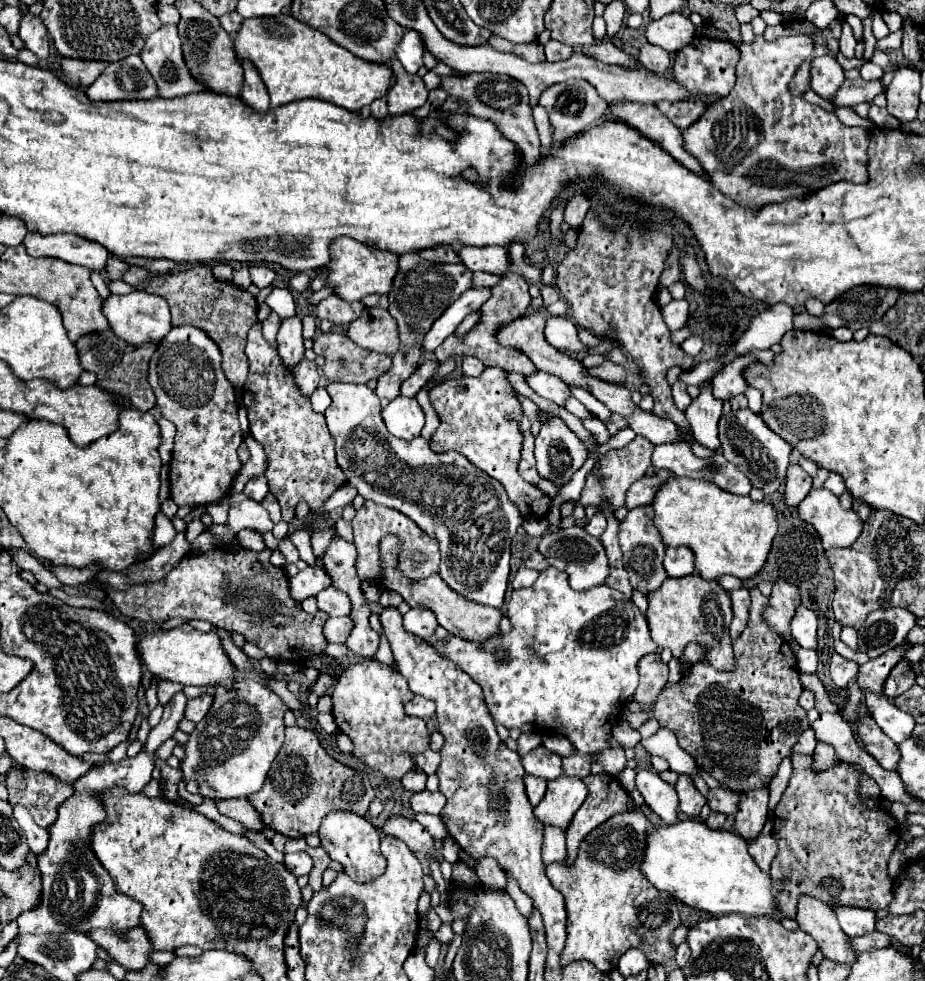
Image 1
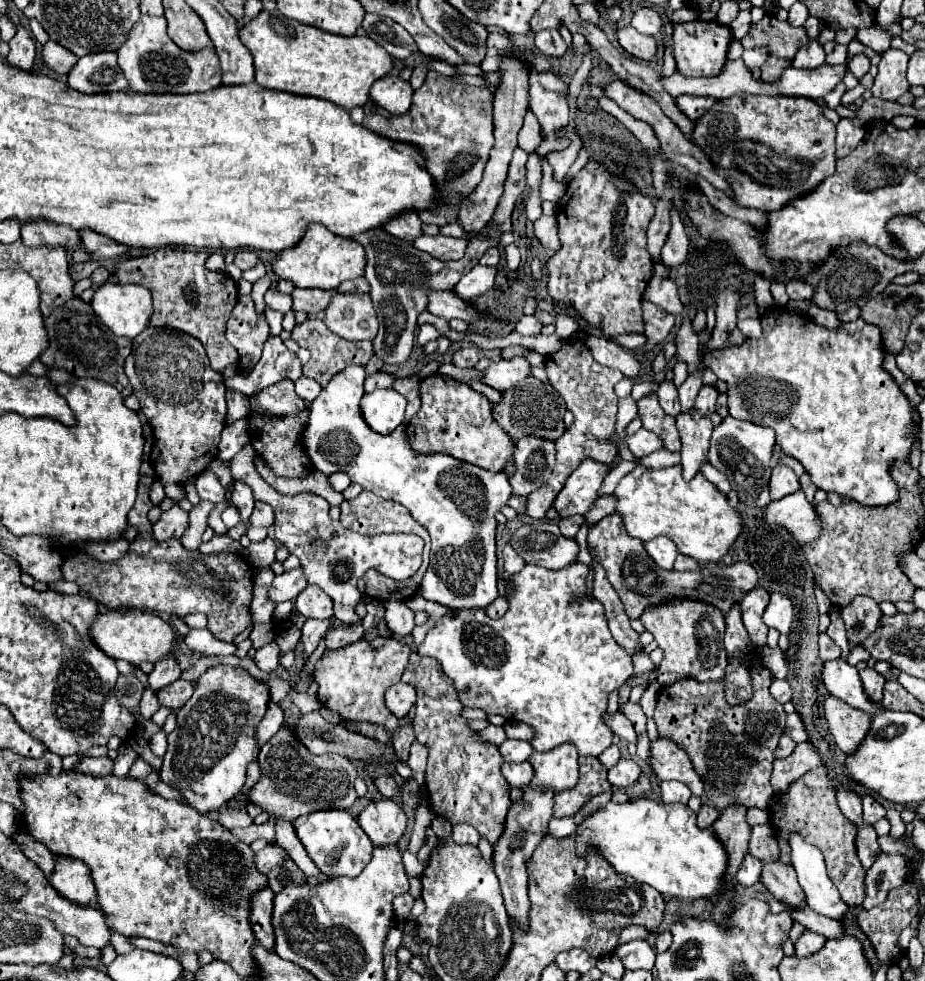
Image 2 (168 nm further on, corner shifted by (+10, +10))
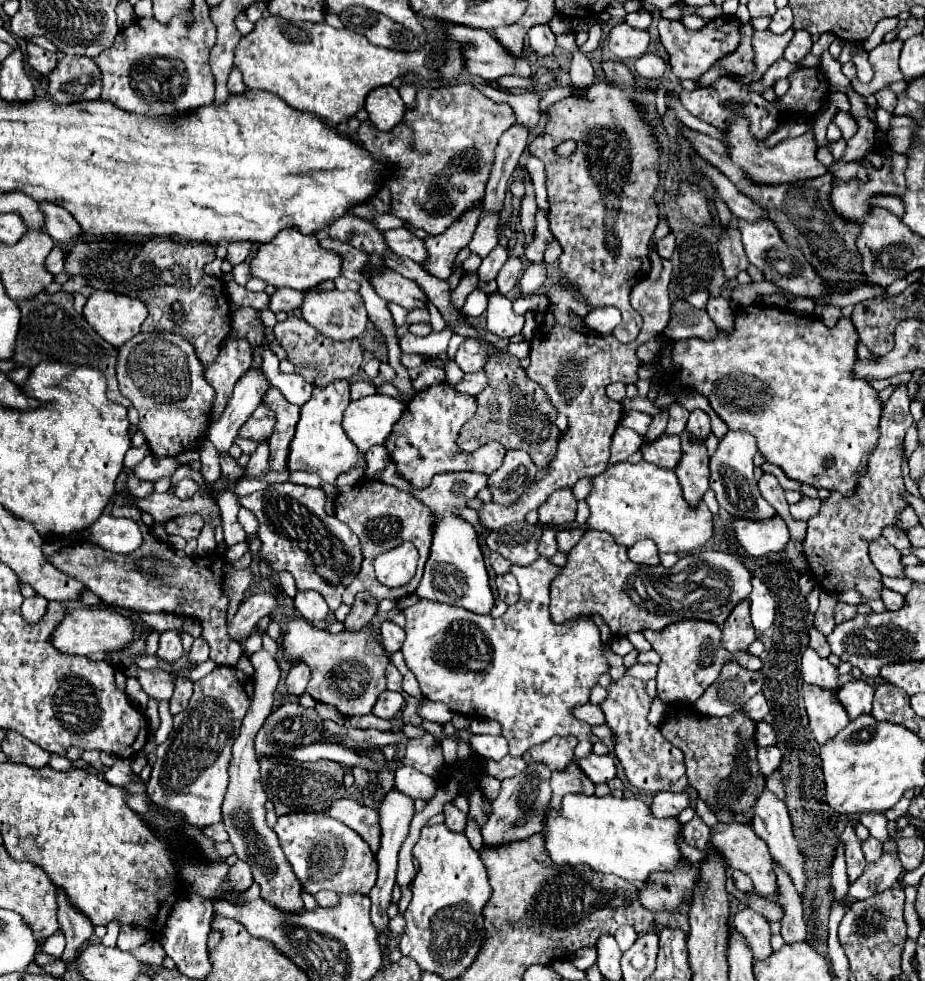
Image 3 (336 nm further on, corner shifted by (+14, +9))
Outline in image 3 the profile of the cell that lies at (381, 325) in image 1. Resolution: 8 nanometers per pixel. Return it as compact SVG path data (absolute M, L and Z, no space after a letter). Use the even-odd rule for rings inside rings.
M324 291L324 293L308 293L308 297L304 299L302 307L302 317L316 327L322 335L328 335L334 341L350 341L356 339L364 333L366 325L368 325L368 317L366 317L366 309L364 309L364 301L360 297L358 291Z

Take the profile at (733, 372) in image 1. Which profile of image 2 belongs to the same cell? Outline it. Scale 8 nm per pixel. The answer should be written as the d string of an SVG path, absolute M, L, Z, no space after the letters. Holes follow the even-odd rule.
M704 386L700 392L698 392L698 398L696 398L696 404L694 404L694 410L702 416L712 416L716 412L714 404L716 404L716 398L718 398L718 392L716 392L716 386Z

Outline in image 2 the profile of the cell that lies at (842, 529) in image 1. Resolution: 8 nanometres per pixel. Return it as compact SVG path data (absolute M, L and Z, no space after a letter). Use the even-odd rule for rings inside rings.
M796 492L770 502L764 510L764 524L786 528L798 544L812 542L822 530L814 504L806 500L804 492Z

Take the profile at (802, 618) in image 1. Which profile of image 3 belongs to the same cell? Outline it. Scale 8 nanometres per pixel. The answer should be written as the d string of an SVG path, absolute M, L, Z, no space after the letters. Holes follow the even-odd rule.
M754 577L752 579L752 593L750 593L750 615L752 615L752 625L756 631L764 633L774 625L776 619L776 601L770 595L768 587Z

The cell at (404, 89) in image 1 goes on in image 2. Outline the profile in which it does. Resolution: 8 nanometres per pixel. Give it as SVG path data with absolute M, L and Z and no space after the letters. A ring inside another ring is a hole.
M384 76L370 88L370 100L392 116L400 116L410 108L412 92L410 82L404 82L398 76Z

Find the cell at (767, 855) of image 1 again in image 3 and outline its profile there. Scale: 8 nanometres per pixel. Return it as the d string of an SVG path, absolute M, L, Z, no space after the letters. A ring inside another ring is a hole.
M734 871L734 873L732 873L732 879L734 879L734 883L736 883L736 887L738 887L740 891L744 891L744 893L752 891L752 879L746 877L742 871Z

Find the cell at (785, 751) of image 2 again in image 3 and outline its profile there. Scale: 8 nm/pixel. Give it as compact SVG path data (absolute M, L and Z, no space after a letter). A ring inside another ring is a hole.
M760 747L758 761L760 761L760 771L768 777L782 763L782 751L778 747Z

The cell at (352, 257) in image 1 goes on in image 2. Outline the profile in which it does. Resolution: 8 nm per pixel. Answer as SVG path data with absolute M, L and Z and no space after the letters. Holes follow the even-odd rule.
M312 224L306 228L300 242L292 248L286 248L276 254L272 260L272 272L282 278L290 280L296 288L320 288L332 290L338 288L344 280L352 280L362 276L362 268L366 266L366 256L358 242L350 242L348 238L330 234L322 224Z

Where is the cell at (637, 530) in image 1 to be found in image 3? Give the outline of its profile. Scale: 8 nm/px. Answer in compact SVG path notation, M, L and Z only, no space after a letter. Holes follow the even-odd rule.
M588 531L578 541L578 545L568 553L568 563L564 565L562 573L554 579L550 585L550 615L556 623L564 623L570 619L576 619L580 615L592 617L594 613L602 615L602 619L610 625L614 635L628 635L630 631L660 631L670 623L682 621L682 619L702 619L702 621L714 621L722 625L726 617L732 613L732 609L748 599L750 595L750 579L752 573L744 567L744 563L728 553L718 551L700 551L686 555L678 561L678 565L664 569L662 565L650 567L650 565L638 565L630 563L628 547L622 547L610 539L604 531ZM694 593L694 609L684 609L684 599Z

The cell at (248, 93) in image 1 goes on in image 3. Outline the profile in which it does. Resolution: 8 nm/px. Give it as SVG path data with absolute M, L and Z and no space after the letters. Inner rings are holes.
M232 67L232 71L230 71L228 89L230 89L230 93L242 93L246 89L246 85L242 81L242 73L238 71L238 67Z

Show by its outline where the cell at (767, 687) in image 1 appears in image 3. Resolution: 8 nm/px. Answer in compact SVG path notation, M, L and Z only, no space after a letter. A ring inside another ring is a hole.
M674 703L666 705L666 719L660 727L660 733L678 749L684 751L686 757L686 775L690 785L698 791L698 797L714 811L714 815L722 823L746 823L752 817L754 803L758 801L758 795L764 791L766 777L762 775L758 767L758 745L754 745L754 727L756 721L750 719L744 711L736 711L730 717L708 717L694 709L692 703Z

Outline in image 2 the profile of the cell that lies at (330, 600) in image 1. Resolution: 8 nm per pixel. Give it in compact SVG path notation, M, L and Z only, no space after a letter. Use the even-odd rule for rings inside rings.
M306 586L298 594L298 598L294 602L294 610L304 618L318 618L318 620L332 618L330 596L318 586Z

